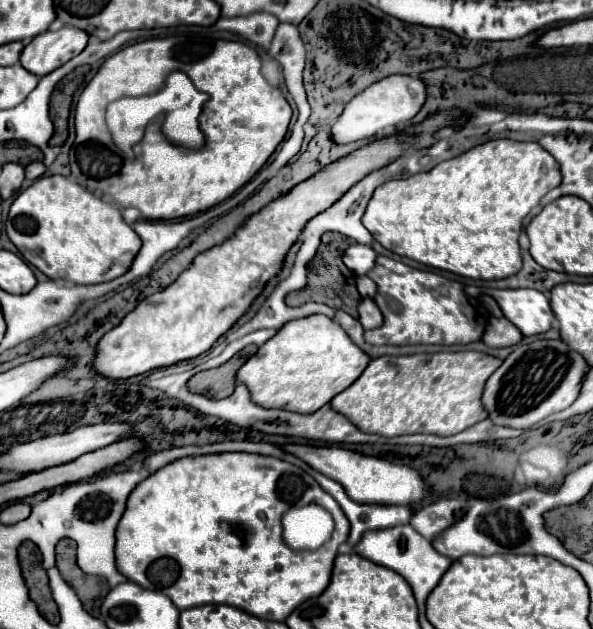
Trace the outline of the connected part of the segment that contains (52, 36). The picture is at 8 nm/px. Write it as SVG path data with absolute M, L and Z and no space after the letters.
M62 27L58 31L46 31L34 37L22 51L20 63L34 75L48 75L72 57L84 51L88 33L76 27Z

